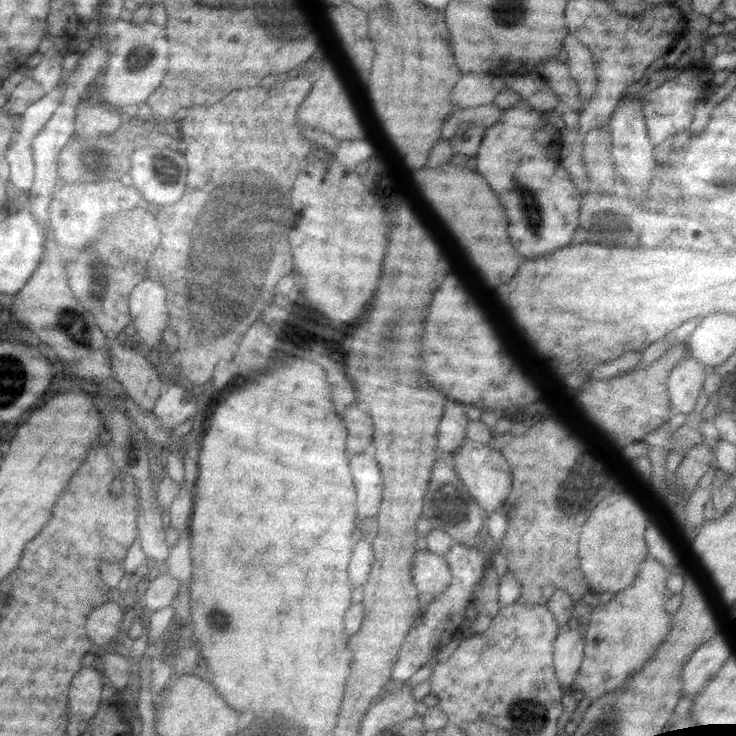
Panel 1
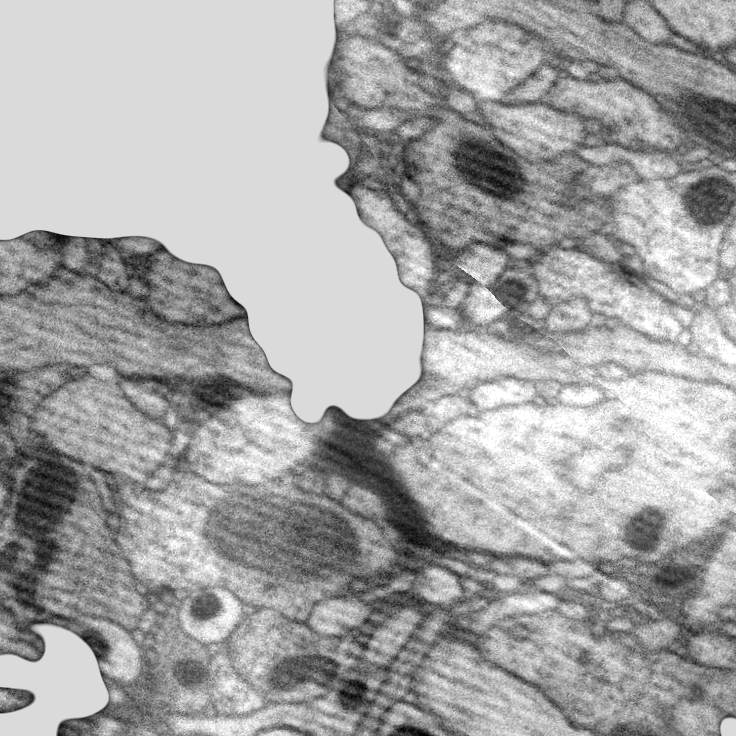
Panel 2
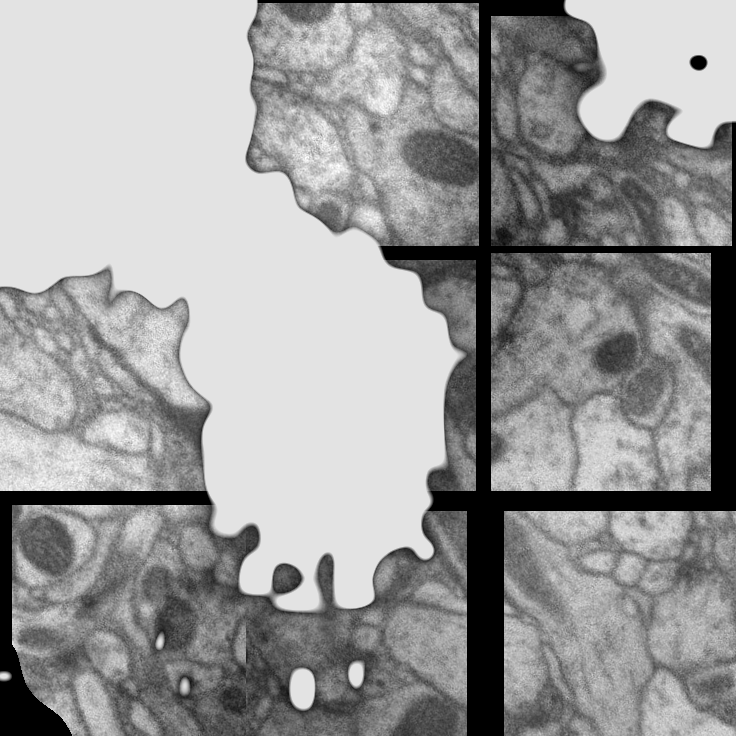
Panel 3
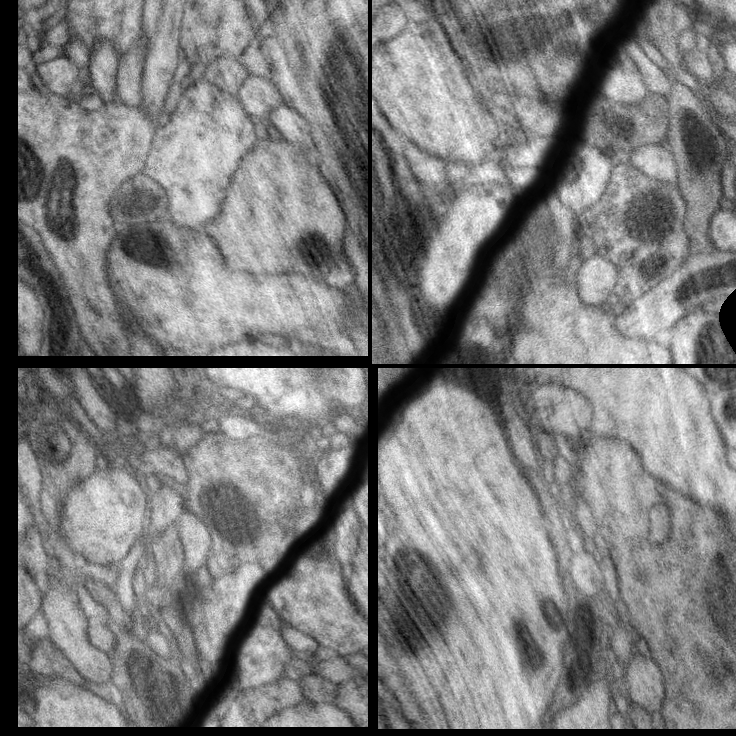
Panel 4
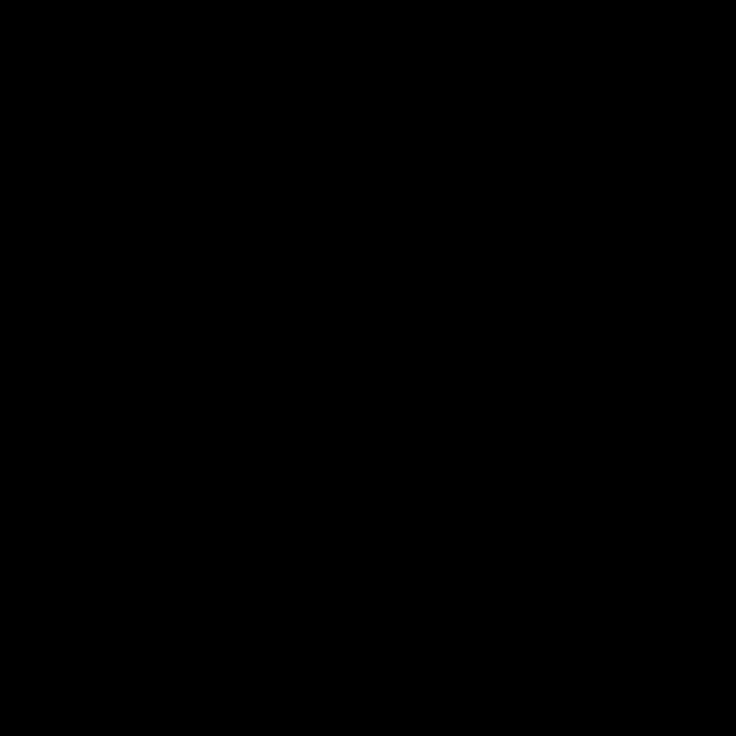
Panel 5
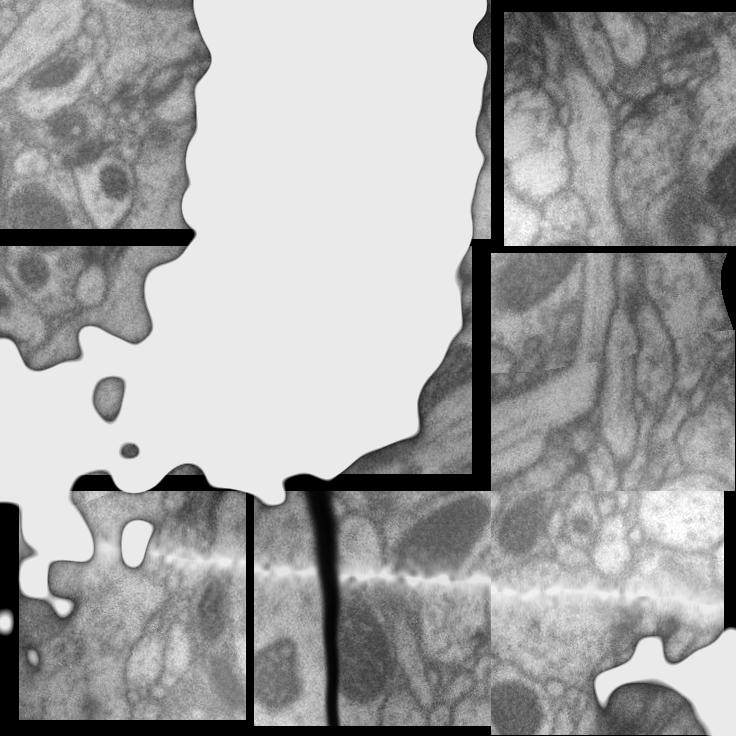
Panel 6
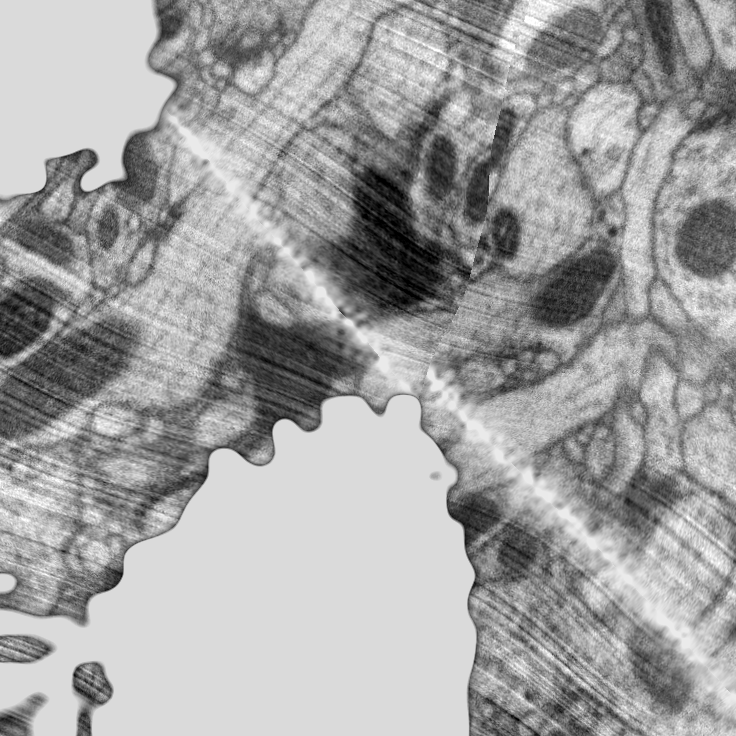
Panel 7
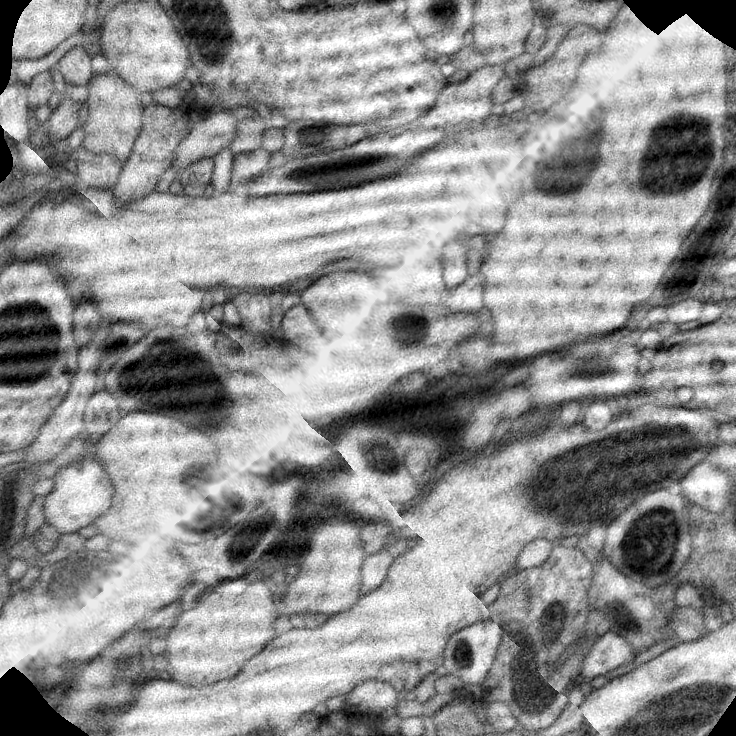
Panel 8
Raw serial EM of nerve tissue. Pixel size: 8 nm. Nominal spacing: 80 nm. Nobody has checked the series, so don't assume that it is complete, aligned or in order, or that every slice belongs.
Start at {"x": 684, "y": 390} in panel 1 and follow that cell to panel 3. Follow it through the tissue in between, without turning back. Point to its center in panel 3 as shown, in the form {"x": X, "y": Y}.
{"x": 684, "y": 235}

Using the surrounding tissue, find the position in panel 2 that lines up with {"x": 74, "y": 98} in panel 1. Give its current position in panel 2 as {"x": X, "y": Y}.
{"x": 130, "y": 698}

